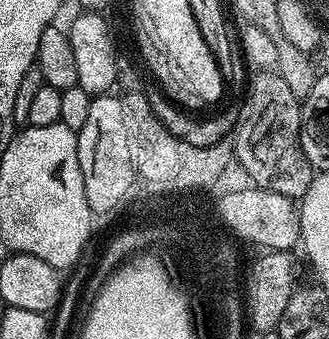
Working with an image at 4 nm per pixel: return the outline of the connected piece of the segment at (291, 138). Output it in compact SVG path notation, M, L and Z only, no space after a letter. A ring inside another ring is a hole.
M259 69L250 76L254 83L271 83L271 91L245 91L242 96L243 103L239 107L239 112L243 114L242 121L235 122L234 135L243 135L243 125L253 125L259 121L259 173L245 173L246 178L256 187L261 187L265 191L281 193L293 201L302 200L303 194L309 189L313 178L313 168L310 161L305 157L305 153L299 144L299 116L301 114L300 96L285 85L283 78L279 76L278 70Z

